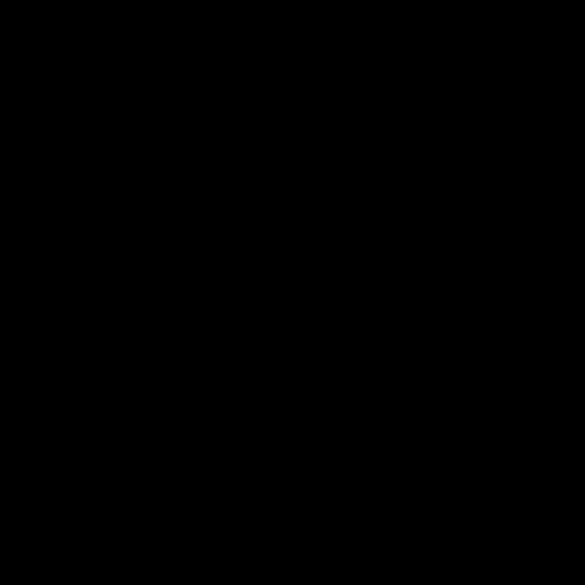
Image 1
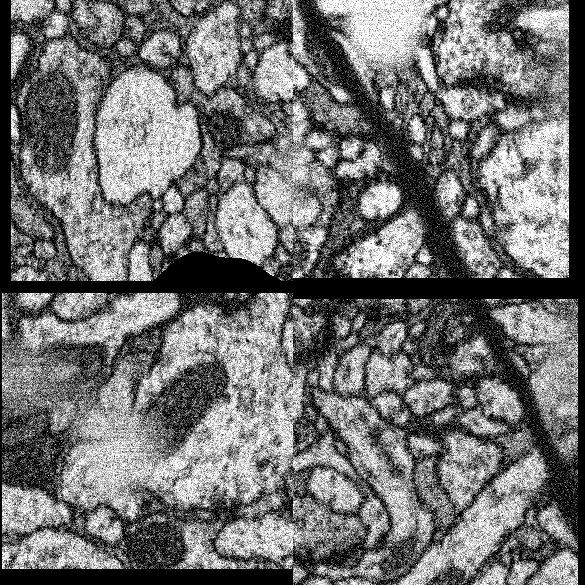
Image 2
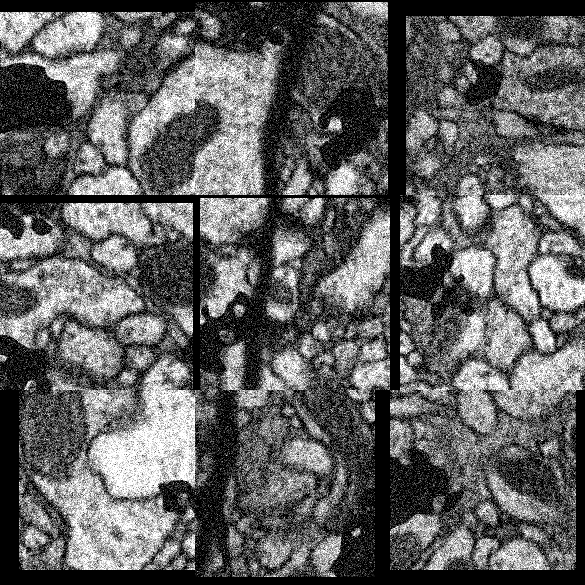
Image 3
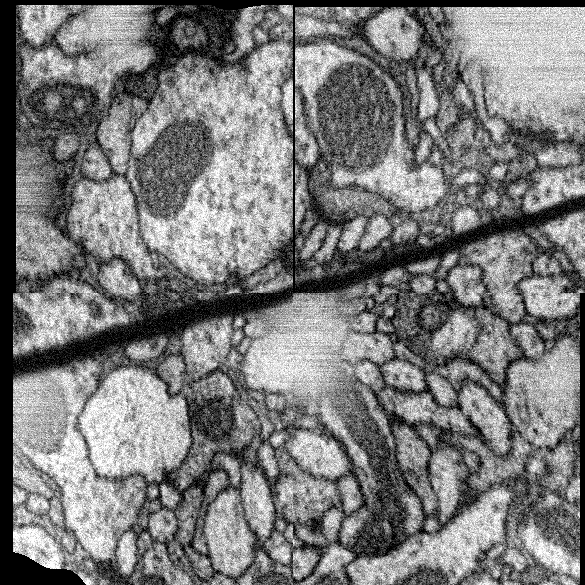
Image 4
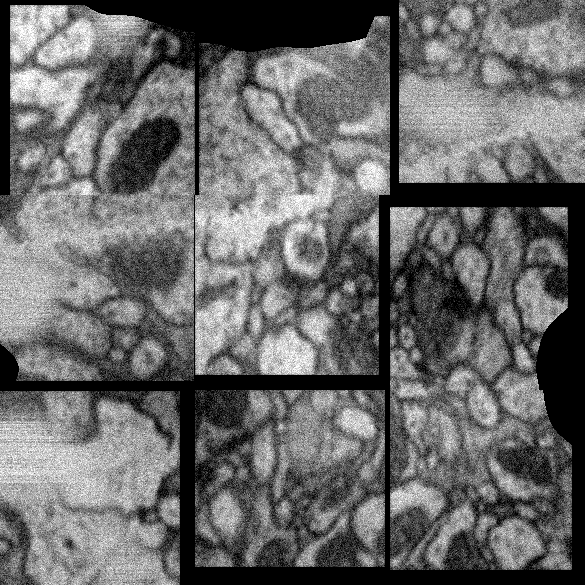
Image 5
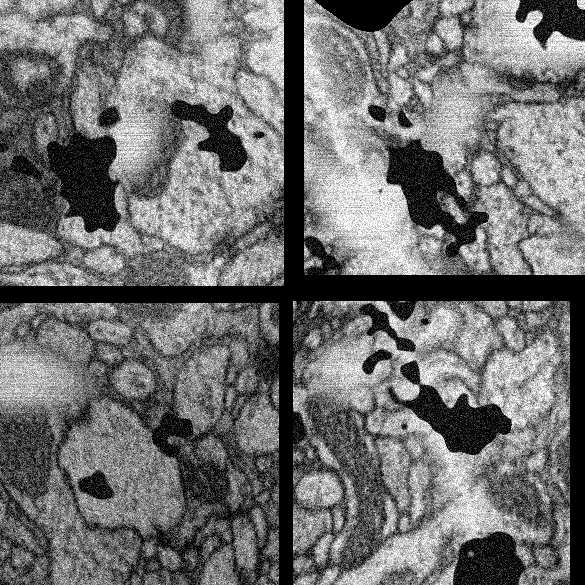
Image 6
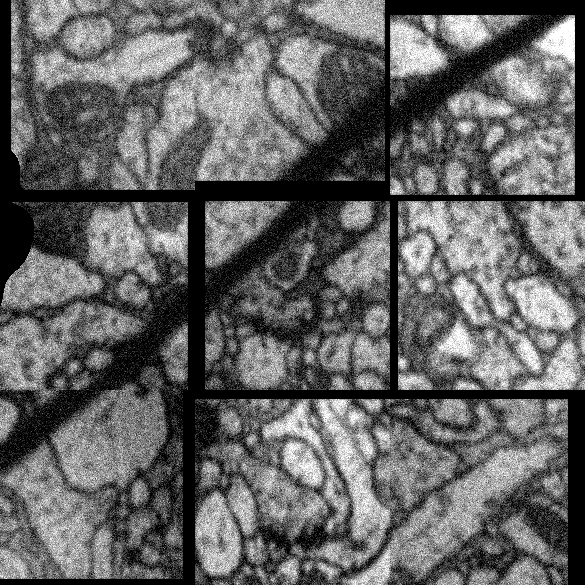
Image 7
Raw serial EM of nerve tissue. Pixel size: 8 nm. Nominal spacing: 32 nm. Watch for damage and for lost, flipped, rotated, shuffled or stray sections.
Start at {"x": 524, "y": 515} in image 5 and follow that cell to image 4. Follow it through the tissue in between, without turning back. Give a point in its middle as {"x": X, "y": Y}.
{"x": 570, "y": 584}

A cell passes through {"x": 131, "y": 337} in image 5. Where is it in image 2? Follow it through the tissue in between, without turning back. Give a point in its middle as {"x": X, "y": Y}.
{"x": 134, "y": 27}

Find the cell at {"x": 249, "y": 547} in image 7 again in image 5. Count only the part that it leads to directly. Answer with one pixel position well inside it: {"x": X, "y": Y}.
{"x": 284, "y": 508}

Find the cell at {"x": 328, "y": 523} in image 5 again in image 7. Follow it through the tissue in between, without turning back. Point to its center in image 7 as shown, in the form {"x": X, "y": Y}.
{"x": 289, "y": 573}

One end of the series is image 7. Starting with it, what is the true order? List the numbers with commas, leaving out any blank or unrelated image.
7, 2, 4, 6, 3, 5

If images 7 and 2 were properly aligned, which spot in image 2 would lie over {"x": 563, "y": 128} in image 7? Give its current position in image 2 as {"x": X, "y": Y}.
{"x": 559, "y": 123}

